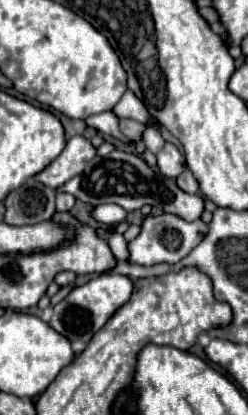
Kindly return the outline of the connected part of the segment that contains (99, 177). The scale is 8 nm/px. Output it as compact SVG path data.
M119 149L111 151L105 157L97 155L95 159L91 159L91 163L87 163L85 171L81 175L73 177L71 181L67 181L61 189L91 207L97 207L103 203L115 203L115 205L121 205L125 211L137 211L143 205L151 205L151 207L161 209L163 213L173 213L185 221L195 221L203 213L201 195L197 195L197 193L191 195L191 193L181 191L177 187L175 179L153 173L151 167L139 155L125 153Z

